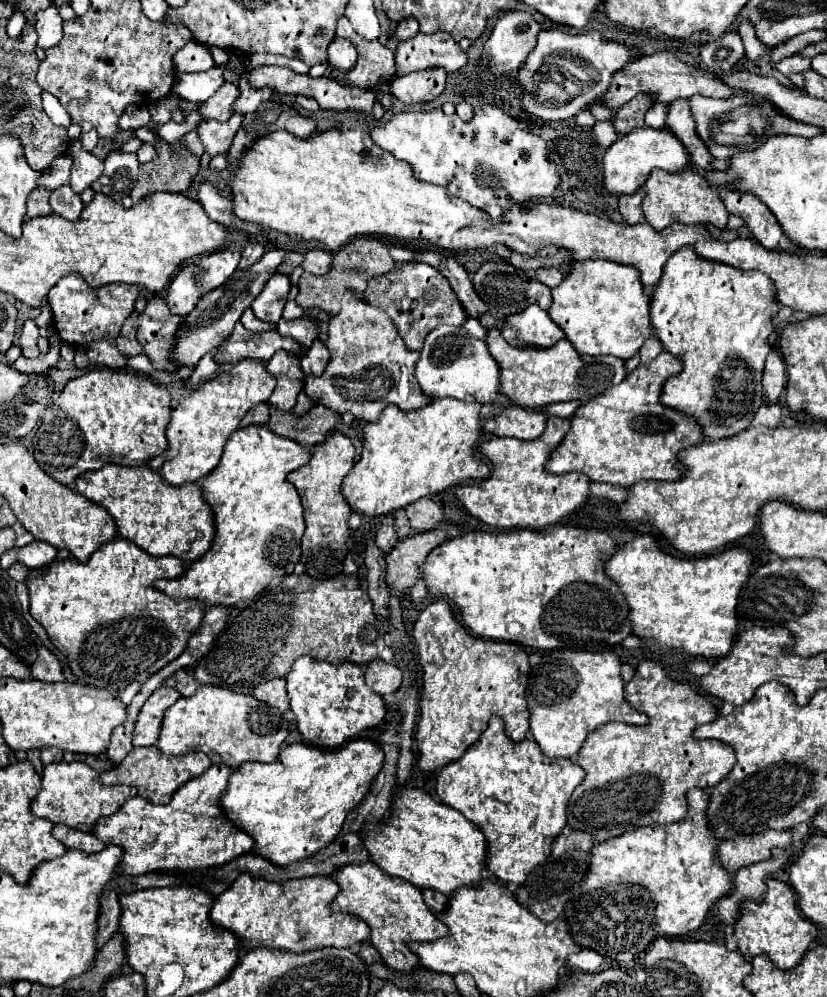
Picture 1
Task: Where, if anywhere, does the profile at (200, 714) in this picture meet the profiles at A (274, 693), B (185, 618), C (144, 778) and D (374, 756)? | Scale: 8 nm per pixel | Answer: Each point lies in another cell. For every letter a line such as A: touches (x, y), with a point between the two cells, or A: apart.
A: touches (270, 705)
B: apart
C: touches (185, 754)
D: touches (259, 760)

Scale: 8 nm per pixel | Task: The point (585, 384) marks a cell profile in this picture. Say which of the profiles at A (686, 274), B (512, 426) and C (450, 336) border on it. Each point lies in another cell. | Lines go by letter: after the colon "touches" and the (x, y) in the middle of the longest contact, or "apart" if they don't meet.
A: apart
B: touches (525, 406)
C: touches (496, 364)

